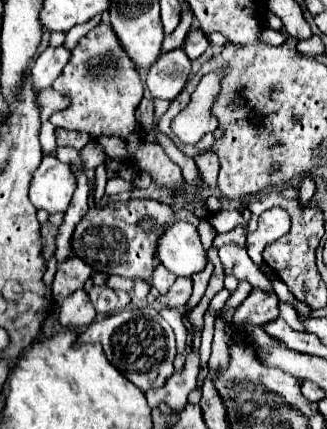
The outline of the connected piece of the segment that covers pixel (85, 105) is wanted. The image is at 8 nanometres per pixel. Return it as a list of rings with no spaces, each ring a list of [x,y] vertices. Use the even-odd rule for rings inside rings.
[[[101,20],[101,28],[93,28],[79,40],[71,52],[71,60],[63,68],[61,76],[53,82],[53,88],[71,100],[71,106],[55,112],[49,118],[53,126],[89,134],[97,144],[103,146],[109,158],[133,164],[139,172],[149,172],[157,188],[175,194],[185,190],[181,168],[163,152],[159,144],[145,142],[141,136],[141,124],[135,116],[135,110],[143,98],[143,82],[129,54],[121,50],[121,42],[117,42],[117,34],[113,34],[109,20]]]

